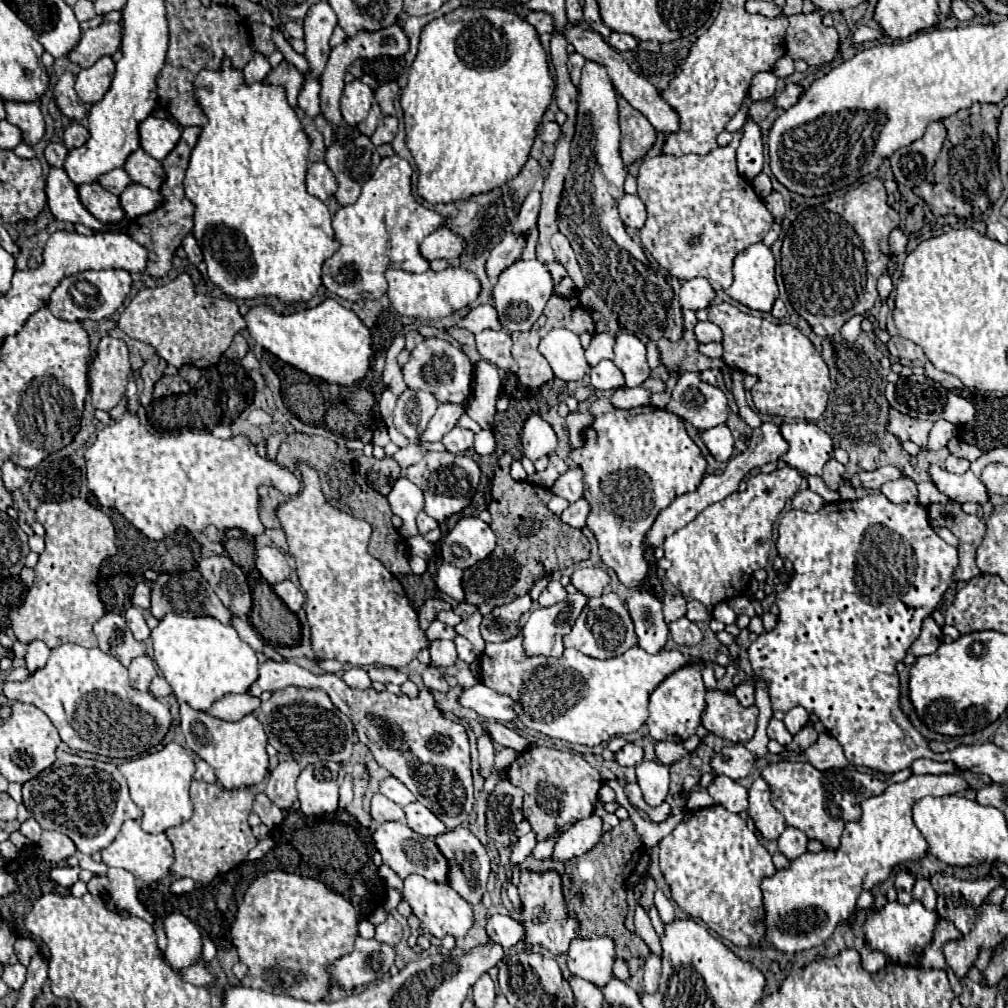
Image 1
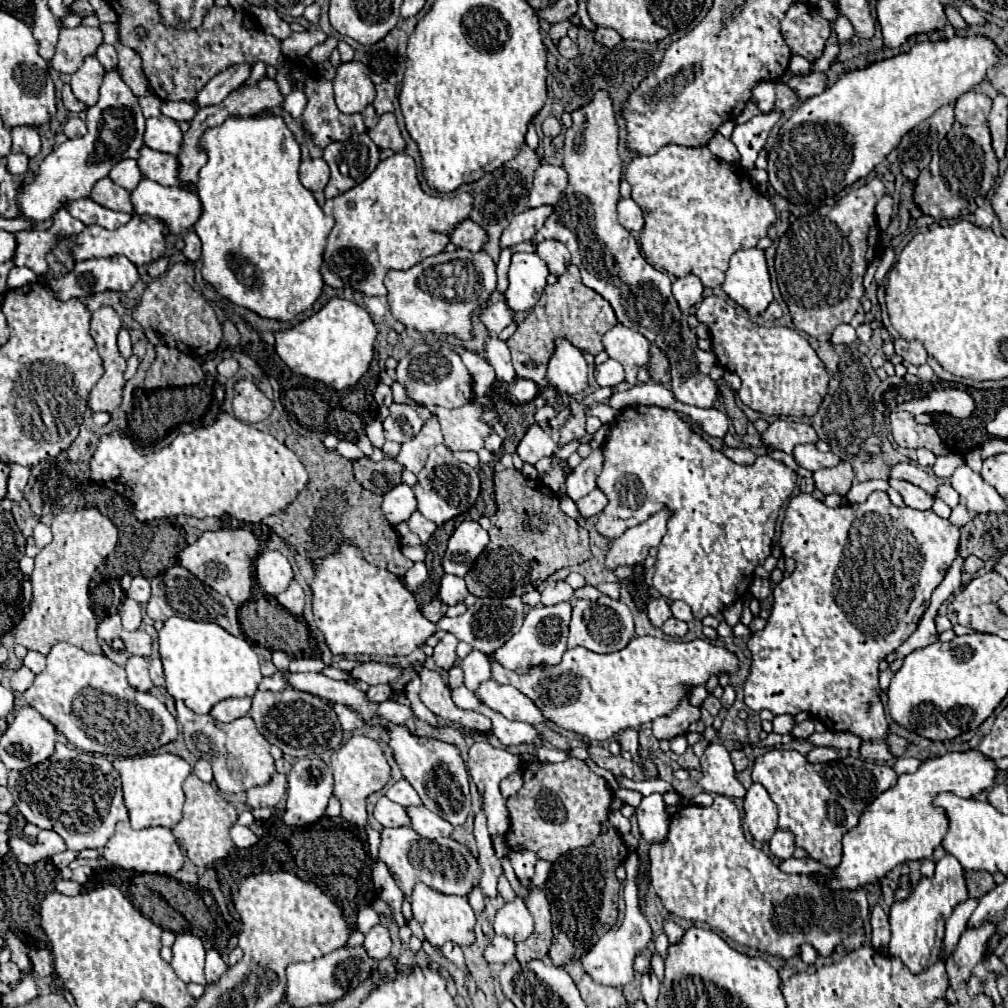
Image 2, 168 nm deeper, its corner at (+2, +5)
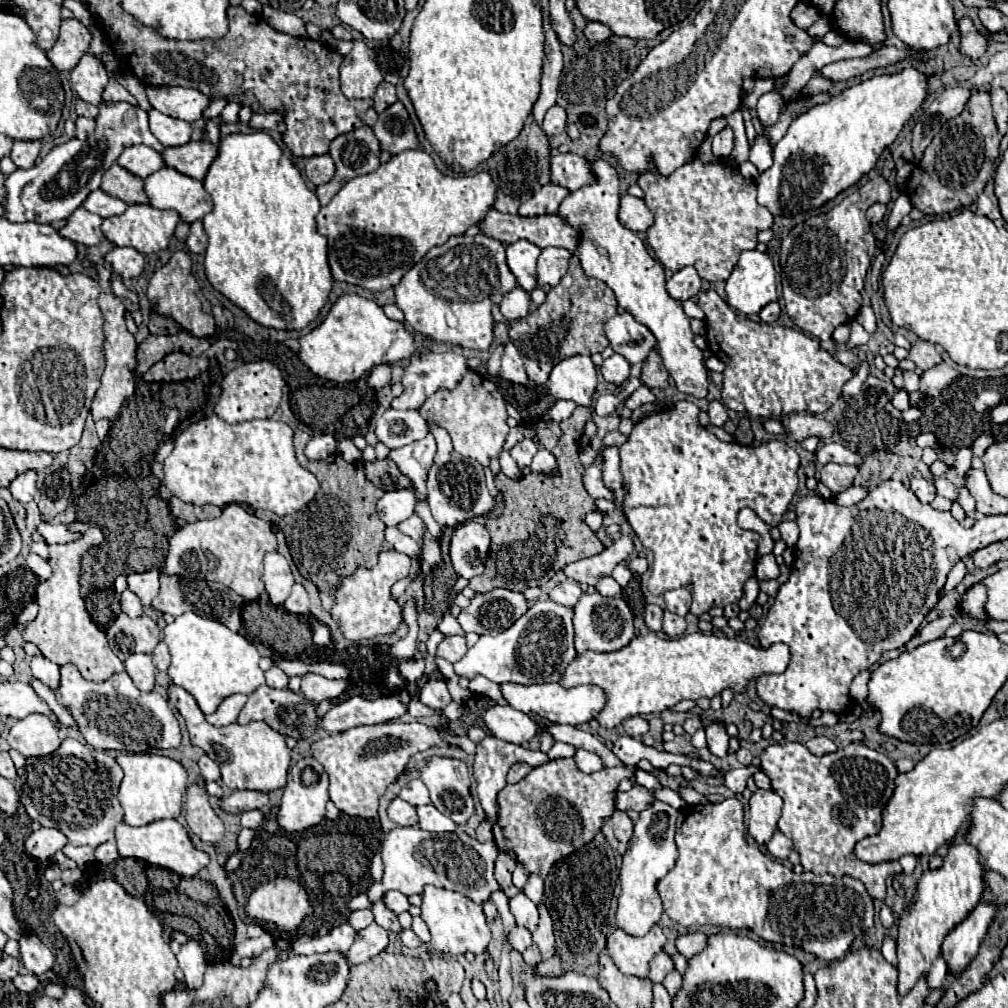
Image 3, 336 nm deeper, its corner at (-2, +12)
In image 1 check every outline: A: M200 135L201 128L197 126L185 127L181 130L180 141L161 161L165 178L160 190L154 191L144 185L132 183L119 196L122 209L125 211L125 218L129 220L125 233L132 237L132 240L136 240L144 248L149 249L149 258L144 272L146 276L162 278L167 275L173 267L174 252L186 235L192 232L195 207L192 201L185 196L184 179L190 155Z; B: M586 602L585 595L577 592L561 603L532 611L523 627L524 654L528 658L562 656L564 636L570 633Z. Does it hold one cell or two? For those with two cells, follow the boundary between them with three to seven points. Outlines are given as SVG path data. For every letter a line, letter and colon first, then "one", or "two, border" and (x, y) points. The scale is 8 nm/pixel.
A: two, border (159, 190), (163, 197), (163, 202), (150, 212), (129, 220)
B: one

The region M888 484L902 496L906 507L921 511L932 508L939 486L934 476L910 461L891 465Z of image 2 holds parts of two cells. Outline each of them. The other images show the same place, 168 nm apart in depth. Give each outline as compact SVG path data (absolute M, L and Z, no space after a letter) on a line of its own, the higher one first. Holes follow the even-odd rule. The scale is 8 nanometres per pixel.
M910 461L891 465L889 478L896 478L906 480L906 482L911 482L932 496L936 495L937 488L939 486L934 476L930 476L928 472L925 472L923 467L917 465L916 462L911 463Z
M889 478L888 484L902 496L906 507L926 511L930 510L934 504L935 496L928 494L928 492L922 490L919 486L915 486L915 484L911 482Z

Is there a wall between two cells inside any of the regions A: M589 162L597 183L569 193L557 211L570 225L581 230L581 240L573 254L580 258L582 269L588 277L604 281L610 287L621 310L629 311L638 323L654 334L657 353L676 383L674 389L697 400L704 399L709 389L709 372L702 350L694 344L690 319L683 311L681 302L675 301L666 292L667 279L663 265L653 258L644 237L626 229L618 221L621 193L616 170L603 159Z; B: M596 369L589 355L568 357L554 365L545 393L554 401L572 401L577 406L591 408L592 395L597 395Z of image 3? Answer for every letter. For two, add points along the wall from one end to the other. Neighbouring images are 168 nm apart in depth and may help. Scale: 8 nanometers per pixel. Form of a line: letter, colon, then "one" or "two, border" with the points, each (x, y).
A: one
B: one

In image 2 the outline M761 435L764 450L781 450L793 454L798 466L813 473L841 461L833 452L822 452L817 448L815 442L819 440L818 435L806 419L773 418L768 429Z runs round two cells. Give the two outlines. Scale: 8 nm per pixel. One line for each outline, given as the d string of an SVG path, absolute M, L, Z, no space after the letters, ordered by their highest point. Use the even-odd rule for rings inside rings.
M773 418L762 435L764 450L781 450L792 454L798 444L815 443L819 440L816 431L806 419Z
M816 443L798 444L792 452L798 466L806 468L810 472L816 472L820 468L832 467L840 463L840 457L833 452L822 452Z

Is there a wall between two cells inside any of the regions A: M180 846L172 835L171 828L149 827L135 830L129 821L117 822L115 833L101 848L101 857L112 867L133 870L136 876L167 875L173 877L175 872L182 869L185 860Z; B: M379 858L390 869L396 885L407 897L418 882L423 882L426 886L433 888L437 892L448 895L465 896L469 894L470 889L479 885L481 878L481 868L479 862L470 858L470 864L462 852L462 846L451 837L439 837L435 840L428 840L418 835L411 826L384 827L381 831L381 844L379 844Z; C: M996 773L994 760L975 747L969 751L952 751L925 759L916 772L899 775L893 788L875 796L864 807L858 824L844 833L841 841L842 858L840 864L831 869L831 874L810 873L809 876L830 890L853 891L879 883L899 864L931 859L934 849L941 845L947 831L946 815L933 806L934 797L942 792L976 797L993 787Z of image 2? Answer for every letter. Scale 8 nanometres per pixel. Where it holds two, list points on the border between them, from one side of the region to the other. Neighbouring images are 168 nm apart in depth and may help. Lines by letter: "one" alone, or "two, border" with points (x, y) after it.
A: one
B: one
C: one

